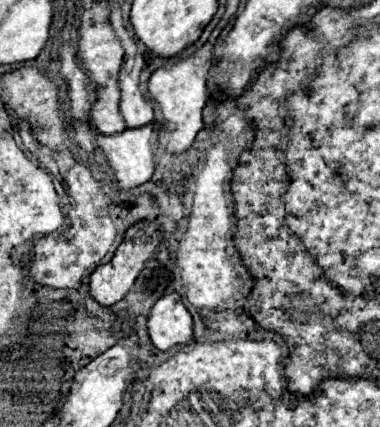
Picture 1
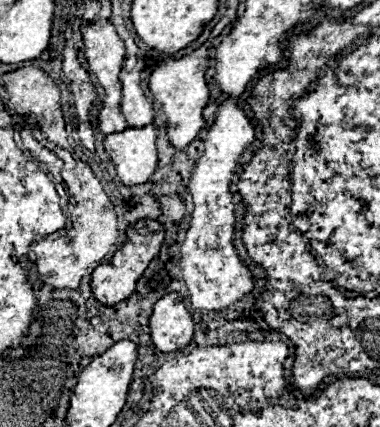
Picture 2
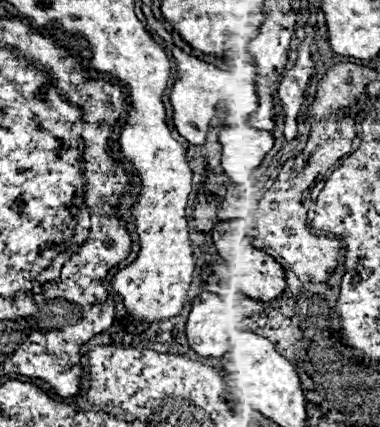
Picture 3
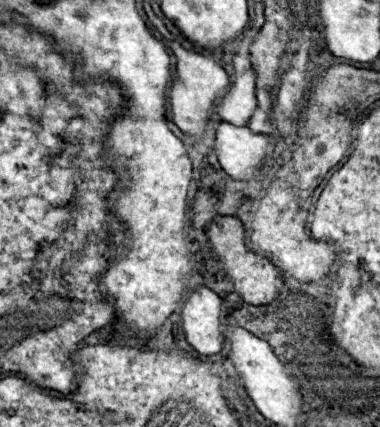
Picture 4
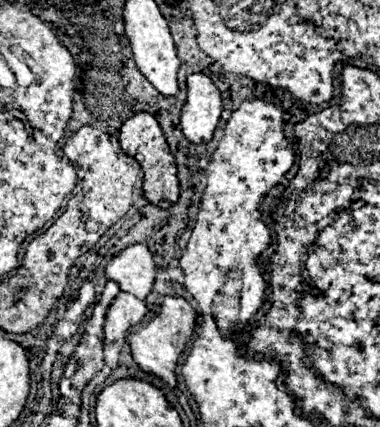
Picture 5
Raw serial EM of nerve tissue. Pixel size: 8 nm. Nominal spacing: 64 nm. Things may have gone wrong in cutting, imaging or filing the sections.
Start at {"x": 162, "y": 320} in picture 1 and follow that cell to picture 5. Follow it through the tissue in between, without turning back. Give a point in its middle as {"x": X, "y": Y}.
{"x": 200, "y": 119}

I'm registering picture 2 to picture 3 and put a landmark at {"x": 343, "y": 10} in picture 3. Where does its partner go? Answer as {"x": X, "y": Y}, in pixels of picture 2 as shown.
{"x": 36, "y": 13}

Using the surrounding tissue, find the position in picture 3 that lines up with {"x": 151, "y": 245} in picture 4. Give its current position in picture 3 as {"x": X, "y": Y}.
{"x": 151, "y": 248}

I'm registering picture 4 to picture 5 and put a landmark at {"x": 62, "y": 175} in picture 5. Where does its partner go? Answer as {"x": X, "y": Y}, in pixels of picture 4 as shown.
{"x": 323, "y": 227}

